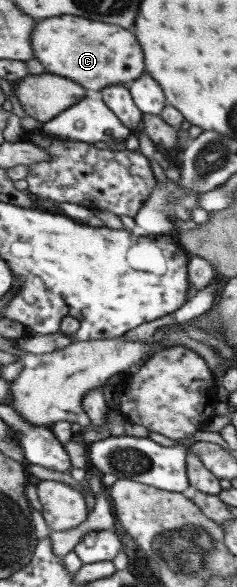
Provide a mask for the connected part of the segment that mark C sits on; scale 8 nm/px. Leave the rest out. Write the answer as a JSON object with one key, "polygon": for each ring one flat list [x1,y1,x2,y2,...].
{"polygon":[[74,16,40,20,30,32,30,46,34,59,42,64,46,73,67,78,85,91,100,92,106,86,127,86,145,72,134,34,114,24]]}

